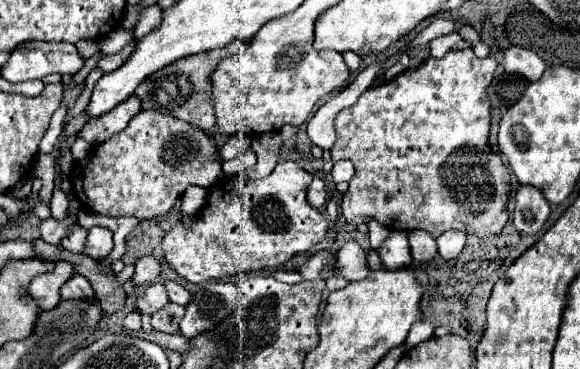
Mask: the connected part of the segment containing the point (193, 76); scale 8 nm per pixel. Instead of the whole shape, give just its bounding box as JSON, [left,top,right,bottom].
[135,39,249,131]

